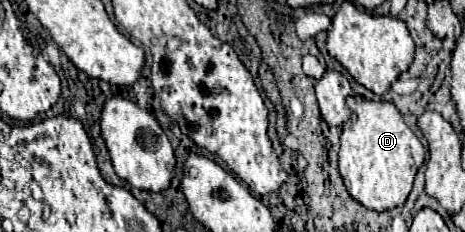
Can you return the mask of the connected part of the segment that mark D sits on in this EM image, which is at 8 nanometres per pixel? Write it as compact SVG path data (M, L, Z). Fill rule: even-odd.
M347 98L351 118L341 132L339 174L353 200L369 210L385 212L401 206L413 186L415 174L425 160L425 148L419 138L407 128L399 110L389 102L357 102Z

